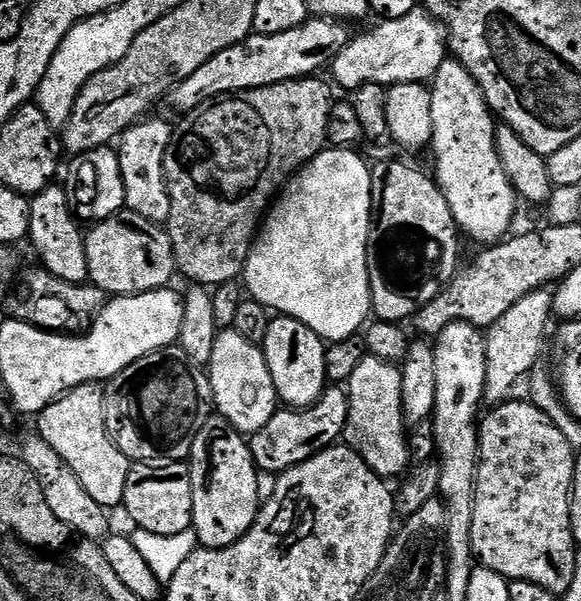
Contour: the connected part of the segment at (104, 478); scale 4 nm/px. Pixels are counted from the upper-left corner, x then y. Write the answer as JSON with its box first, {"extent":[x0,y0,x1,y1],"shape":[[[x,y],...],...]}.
{"extent":[37,383,133,509],"shape":[[[86,383],[67,391],[61,398],[55,399],[37,416],[37,433],[77,473],[77,481],[85,485],[85,493],[97,501],[97,505],[108,509],[118,508],[123,502],[125,481],[133,466],[132,460],[115,444],[107,431],[107,418],[103,412],[104,388],[97,383]]]}

